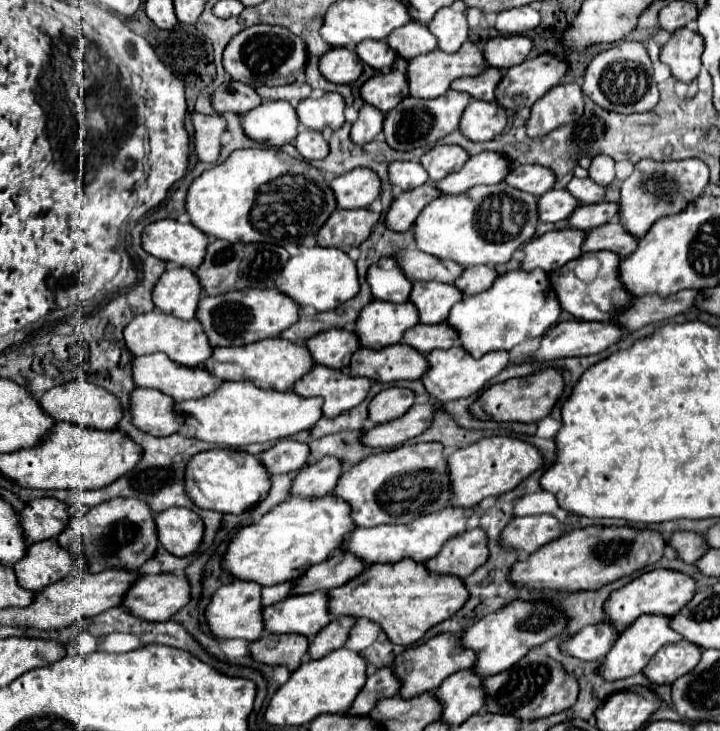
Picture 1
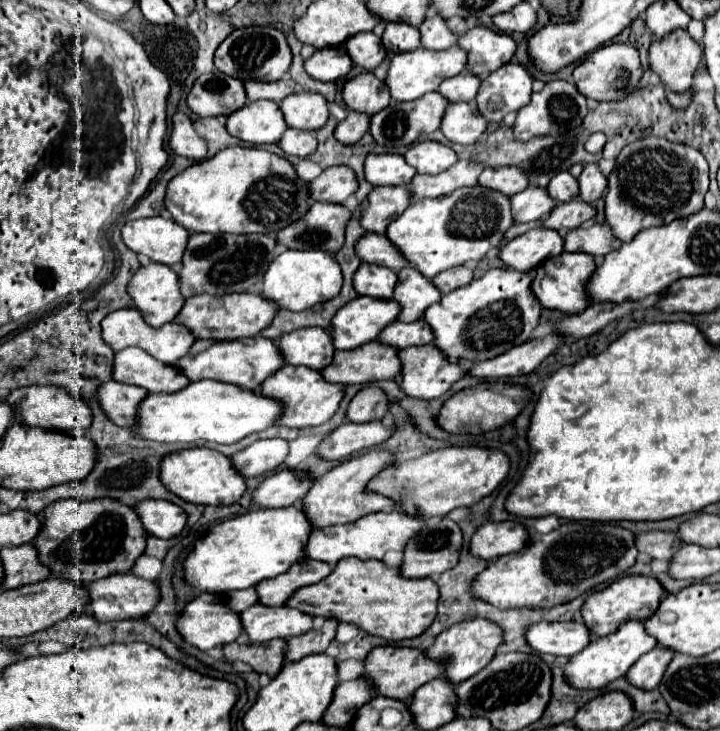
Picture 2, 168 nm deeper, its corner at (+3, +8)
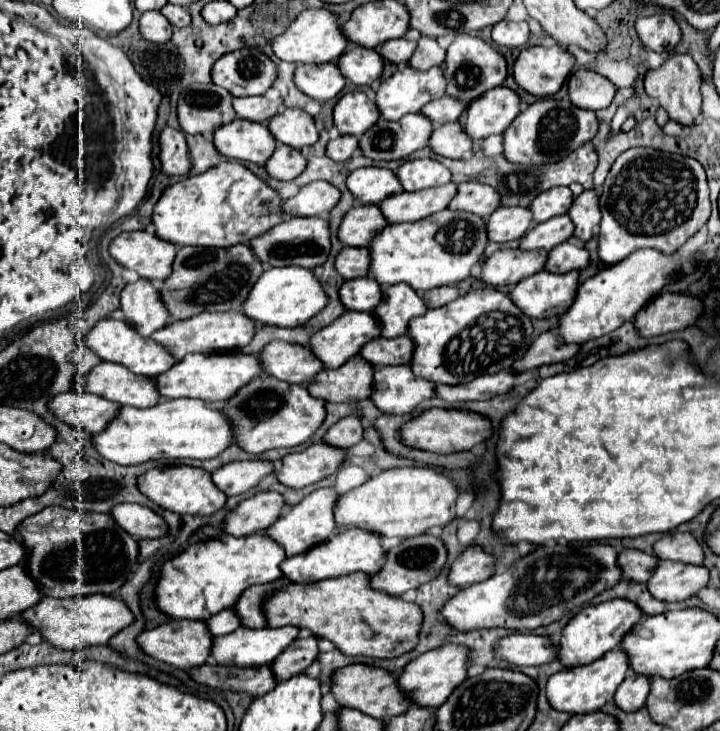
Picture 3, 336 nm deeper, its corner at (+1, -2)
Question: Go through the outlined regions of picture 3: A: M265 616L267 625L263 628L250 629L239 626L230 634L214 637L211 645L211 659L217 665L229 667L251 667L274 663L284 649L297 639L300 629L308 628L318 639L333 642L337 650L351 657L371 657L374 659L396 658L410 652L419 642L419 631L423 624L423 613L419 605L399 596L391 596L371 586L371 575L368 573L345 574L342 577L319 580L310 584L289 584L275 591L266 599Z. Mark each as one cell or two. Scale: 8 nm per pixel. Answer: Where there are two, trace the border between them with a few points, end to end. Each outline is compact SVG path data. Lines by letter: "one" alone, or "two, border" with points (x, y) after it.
A: two, border (266, 625), (272, 627), (293, 625), (299, 629)

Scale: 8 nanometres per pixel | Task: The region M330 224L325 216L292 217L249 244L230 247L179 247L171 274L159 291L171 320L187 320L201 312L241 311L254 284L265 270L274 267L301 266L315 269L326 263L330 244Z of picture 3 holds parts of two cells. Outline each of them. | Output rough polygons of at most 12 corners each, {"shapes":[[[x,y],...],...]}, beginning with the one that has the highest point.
{"shapes":[[[325,216],[292,217],[249,245],[265,270],[315,269],[332,246]],[[251,245],[179,247],[171,320],[241,311],[265,268]]]}

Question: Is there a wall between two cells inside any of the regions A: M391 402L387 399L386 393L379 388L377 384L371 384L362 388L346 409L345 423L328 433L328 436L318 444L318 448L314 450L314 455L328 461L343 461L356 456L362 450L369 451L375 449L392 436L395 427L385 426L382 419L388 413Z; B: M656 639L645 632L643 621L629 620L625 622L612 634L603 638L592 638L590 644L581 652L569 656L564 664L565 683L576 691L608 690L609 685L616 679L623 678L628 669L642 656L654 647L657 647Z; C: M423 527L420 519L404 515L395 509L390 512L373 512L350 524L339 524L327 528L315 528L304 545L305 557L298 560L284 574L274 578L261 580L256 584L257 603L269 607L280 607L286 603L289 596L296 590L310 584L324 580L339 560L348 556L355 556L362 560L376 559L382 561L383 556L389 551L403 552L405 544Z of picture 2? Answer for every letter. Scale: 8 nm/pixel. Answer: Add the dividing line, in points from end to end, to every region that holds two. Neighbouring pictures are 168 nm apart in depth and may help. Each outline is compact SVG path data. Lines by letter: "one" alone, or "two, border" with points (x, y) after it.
A: two, border (346, 420), (354, 423), (363, 423), (374, 419), (381, 420)
B: one
C: two, border (304, 558), (324, 561), (332, 565)

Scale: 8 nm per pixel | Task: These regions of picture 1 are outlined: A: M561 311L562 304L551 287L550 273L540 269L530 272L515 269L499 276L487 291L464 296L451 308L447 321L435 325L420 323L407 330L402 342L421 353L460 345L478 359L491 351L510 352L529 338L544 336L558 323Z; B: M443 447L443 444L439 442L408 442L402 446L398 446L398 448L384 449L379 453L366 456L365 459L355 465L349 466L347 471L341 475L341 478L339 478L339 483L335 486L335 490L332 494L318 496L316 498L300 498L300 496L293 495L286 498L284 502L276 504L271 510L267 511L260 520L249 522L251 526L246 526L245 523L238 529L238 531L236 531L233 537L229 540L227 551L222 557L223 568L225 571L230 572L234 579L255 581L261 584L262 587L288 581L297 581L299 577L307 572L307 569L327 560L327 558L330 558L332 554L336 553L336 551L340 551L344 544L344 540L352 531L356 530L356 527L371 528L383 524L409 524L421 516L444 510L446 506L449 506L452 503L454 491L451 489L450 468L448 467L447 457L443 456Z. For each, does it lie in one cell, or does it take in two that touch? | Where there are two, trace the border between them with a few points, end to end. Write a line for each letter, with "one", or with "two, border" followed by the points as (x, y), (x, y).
A: two, border (447, 320), (458, 332), (460, 344)
B: two, border (332, 494), (338, 495), (350, 506), (351, 519), (356, 526)

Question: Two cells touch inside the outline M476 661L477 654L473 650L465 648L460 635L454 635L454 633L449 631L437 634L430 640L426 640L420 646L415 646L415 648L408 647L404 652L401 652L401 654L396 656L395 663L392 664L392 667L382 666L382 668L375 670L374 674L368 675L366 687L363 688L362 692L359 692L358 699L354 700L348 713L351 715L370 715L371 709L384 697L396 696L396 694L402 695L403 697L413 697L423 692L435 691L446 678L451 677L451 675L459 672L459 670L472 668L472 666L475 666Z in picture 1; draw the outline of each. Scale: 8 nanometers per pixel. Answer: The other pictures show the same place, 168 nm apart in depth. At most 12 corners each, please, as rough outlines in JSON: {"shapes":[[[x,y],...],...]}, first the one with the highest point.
{"shapes":[[[442,632],[392,664],[399,695],[435,691],[475,666],[460,635]],[[393,667],[368,675],[348,713],[370,715],[384,697],[396,696],[402,681]]]}

